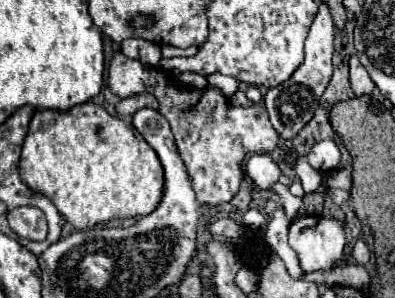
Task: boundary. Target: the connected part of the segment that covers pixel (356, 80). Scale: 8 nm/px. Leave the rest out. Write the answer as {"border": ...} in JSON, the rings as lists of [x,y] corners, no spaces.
{"border":[[[352,55],[352,59],[350,59],[350,83],[352,83],[352,91],[356,93],[356,97],[370,95],[376,87],[356,55]]]}

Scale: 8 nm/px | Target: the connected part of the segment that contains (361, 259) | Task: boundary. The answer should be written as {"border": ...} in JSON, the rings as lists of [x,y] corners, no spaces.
{"border":[[[358,239],[358,241],[354,243],[352,257],[354,257],[356,263],[360,263],[360,265],[366,265],[366,263],[368,263],[368,259],[370,259],[370,251],[368,251],[368,247],[366,247],[366,243],[364,243],[362,239]]]}

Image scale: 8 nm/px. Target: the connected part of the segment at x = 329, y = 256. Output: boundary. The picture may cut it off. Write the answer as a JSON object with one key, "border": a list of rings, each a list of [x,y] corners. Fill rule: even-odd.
{"border":[[[302,215],[290,221],[288,245],[296,251],[302,271],[310,273],[342,261],[346,235],[338,219]]]}

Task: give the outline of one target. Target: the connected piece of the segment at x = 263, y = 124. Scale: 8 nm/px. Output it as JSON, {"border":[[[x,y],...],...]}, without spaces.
{"border":[[[116,53],[110,63],[108,87],[118,97],[136,95],[142,91],[156,95],[160,113],[170,121],[180,157],[184,159],[192,177],[198,205],[220,205],[230,201],[240,191],[244,179],[244,155],[270,153],[278,143],[278,133],[274,131],[262,105],[252,105],[248,109],[232,107],[216,89],[180,89],[176,87],[172,73],[142,65],[140,61],[128,59],[122,53]]]}

